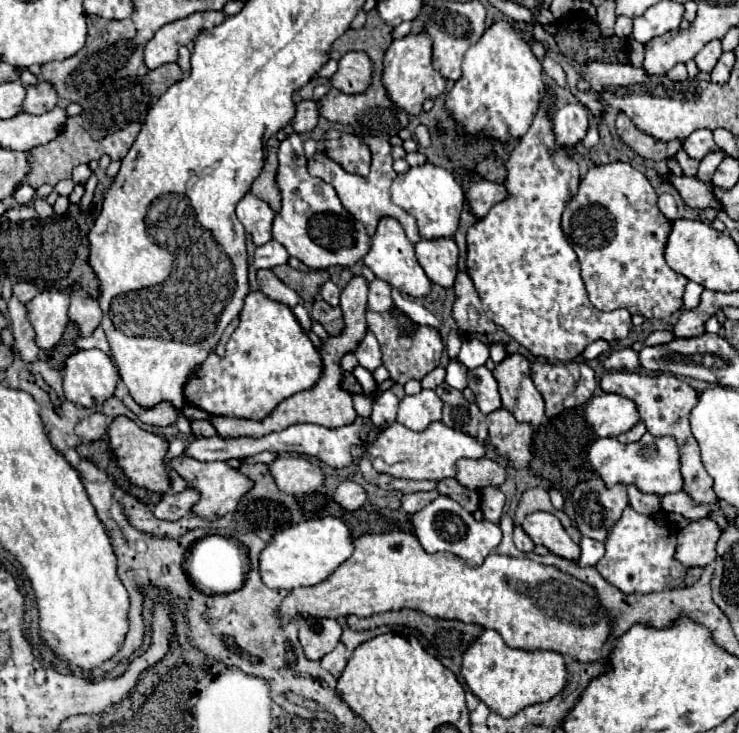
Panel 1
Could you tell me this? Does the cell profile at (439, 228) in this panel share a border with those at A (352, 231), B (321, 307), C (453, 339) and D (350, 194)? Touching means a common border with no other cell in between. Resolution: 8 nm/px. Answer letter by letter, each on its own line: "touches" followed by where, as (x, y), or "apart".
A: apart
B: apart
C: apart
D: touches (403, 208)

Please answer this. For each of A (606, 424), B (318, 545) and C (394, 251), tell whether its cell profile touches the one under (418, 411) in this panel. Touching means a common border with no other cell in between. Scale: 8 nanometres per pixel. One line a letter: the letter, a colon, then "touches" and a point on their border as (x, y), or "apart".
A: apart
B: apart
C: apart

